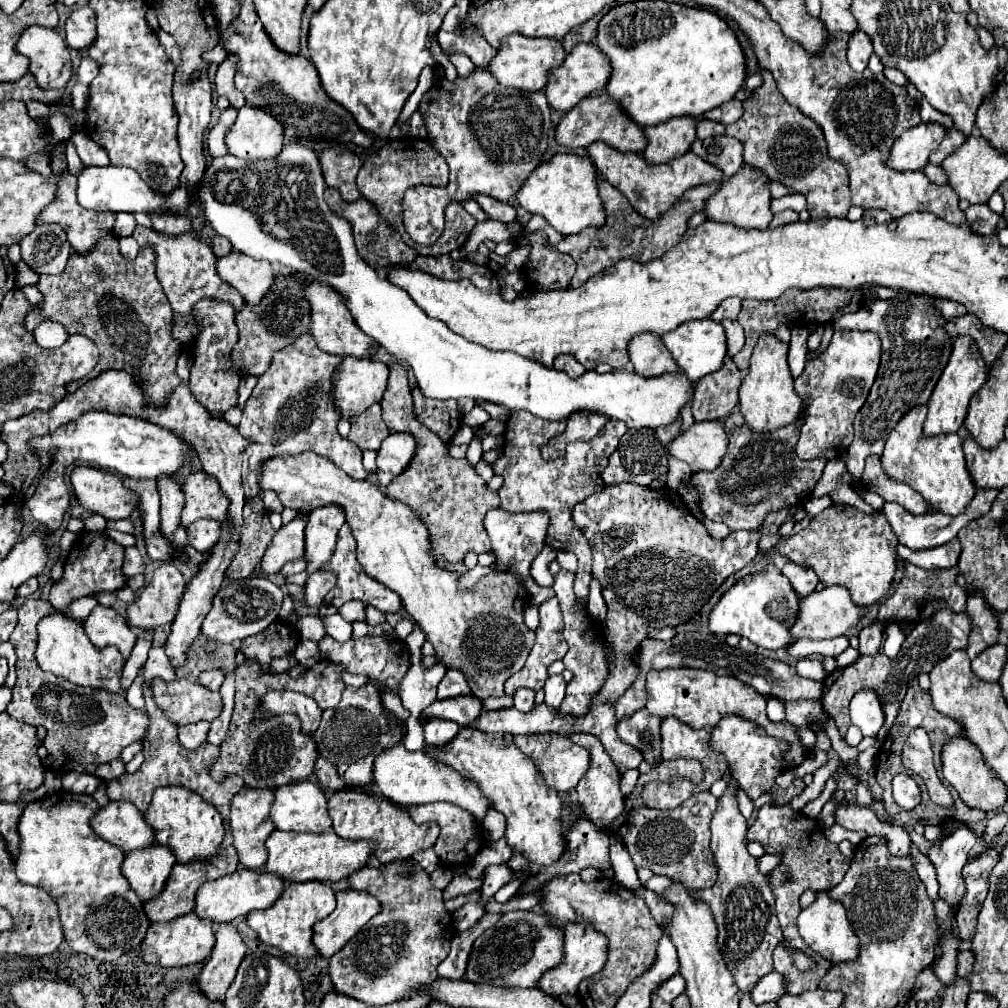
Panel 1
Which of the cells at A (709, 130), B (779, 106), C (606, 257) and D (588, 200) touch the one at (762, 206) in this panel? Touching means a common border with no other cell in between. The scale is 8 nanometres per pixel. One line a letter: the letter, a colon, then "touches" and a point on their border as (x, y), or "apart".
A: apart
B: touches (758, 168)
C: touches (712, 195)
D: apart

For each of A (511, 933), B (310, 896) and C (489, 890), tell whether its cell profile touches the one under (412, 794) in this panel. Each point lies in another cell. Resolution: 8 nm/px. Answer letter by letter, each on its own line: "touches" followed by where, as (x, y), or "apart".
A: apart
B: apart
C: apart

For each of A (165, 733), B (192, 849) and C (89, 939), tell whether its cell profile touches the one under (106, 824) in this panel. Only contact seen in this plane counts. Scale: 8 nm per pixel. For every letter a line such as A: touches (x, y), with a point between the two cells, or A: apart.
A: touches (129, 801)
B: touches (151, 827)
C: touches (102, 837)

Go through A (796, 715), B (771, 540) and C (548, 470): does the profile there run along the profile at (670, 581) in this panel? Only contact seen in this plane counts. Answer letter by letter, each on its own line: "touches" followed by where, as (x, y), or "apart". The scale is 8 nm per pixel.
A: apart
B: touches (761, 537)
C: touches (582, 531)

